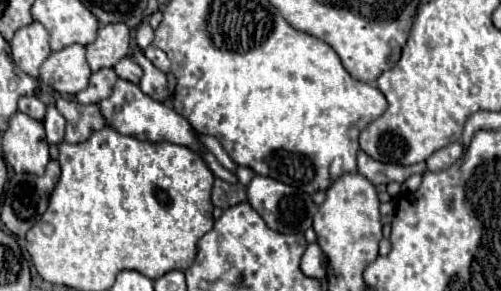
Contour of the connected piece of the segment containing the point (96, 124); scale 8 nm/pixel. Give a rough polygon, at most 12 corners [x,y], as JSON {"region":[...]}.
{"region":[[60,98],[66,116],[64,142],[78,144],[100,130],[104,118],[96,104]]}

